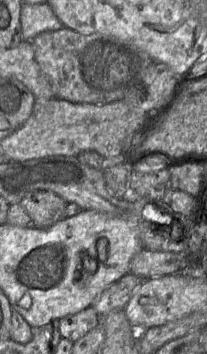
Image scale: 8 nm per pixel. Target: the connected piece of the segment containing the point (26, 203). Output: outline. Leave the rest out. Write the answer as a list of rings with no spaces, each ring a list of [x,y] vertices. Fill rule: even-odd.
[[[51,191],[29,192],[19,204],[36,228],[48,228],[65,218],[67,202]]]

